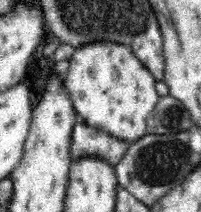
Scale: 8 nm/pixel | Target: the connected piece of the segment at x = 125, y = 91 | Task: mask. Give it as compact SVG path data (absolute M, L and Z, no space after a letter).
M102 39L77 45L69 59L69 68L63 79L66 88L69 89L77 115L86 119L88 126L106 129L113 135L126 139L129 143L134 143L146 135L146 119L158 103L157 81L145 64L136 57L129 45Z

